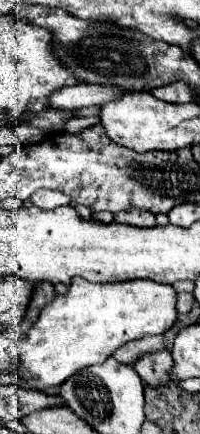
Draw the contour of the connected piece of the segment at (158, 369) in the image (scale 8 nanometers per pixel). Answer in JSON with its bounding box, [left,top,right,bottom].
[135,349,173,387]

